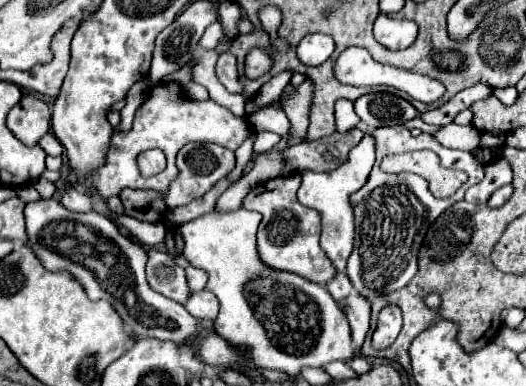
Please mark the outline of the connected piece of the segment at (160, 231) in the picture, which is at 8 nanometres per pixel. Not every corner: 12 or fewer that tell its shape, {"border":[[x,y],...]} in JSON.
{"border":[[112,213],[142,245],[164,245],[166,223],[142,223]]}

